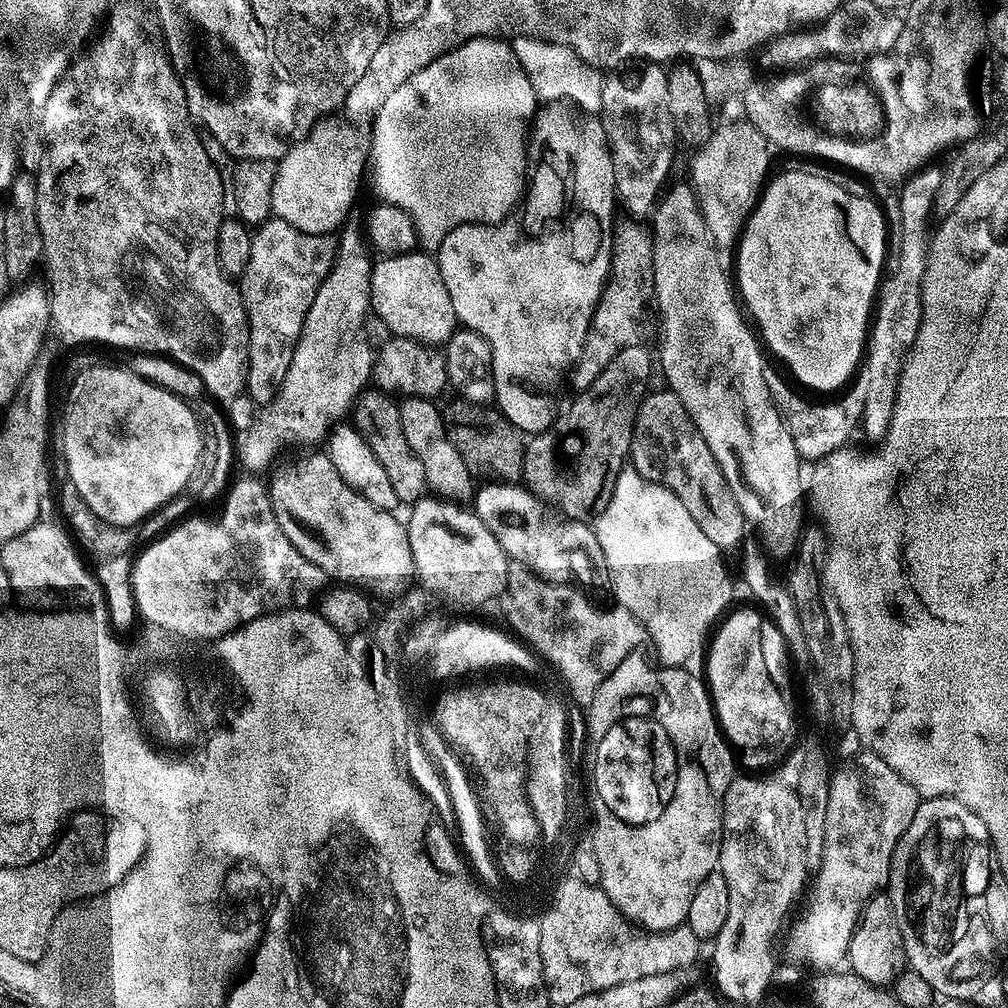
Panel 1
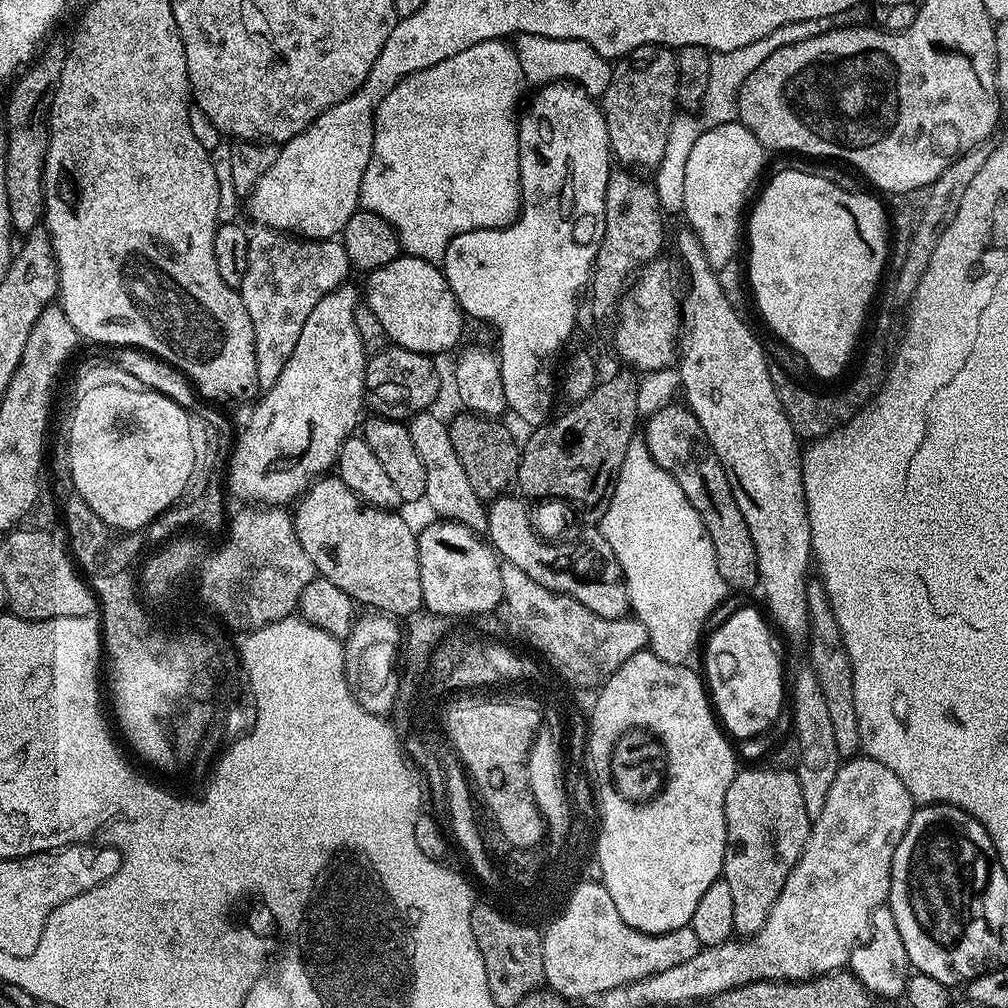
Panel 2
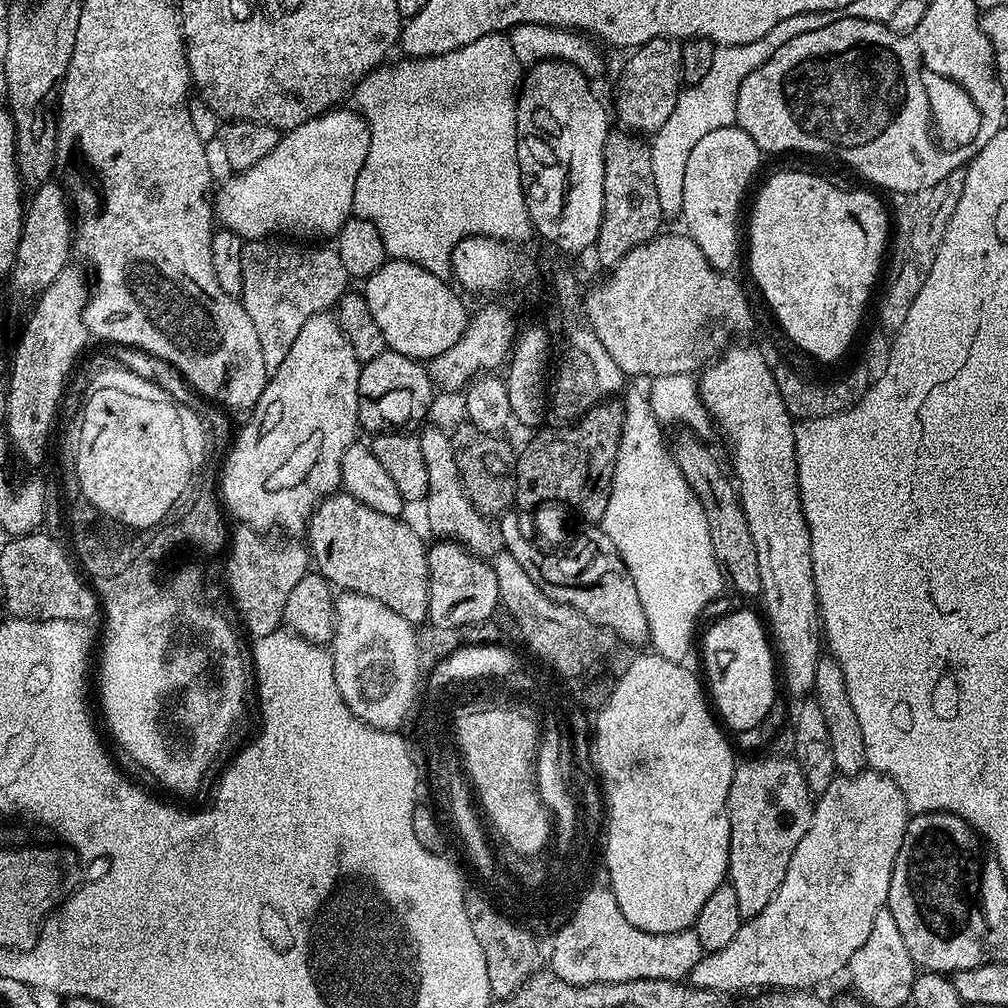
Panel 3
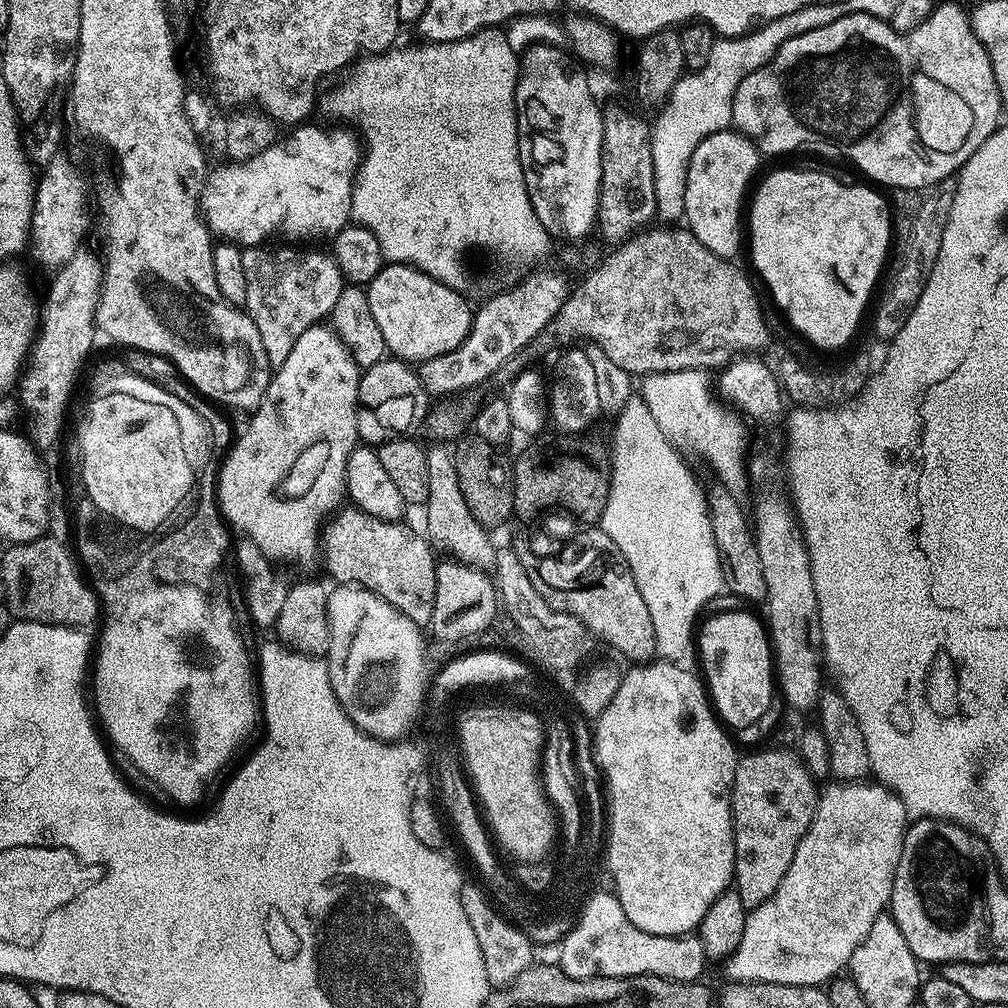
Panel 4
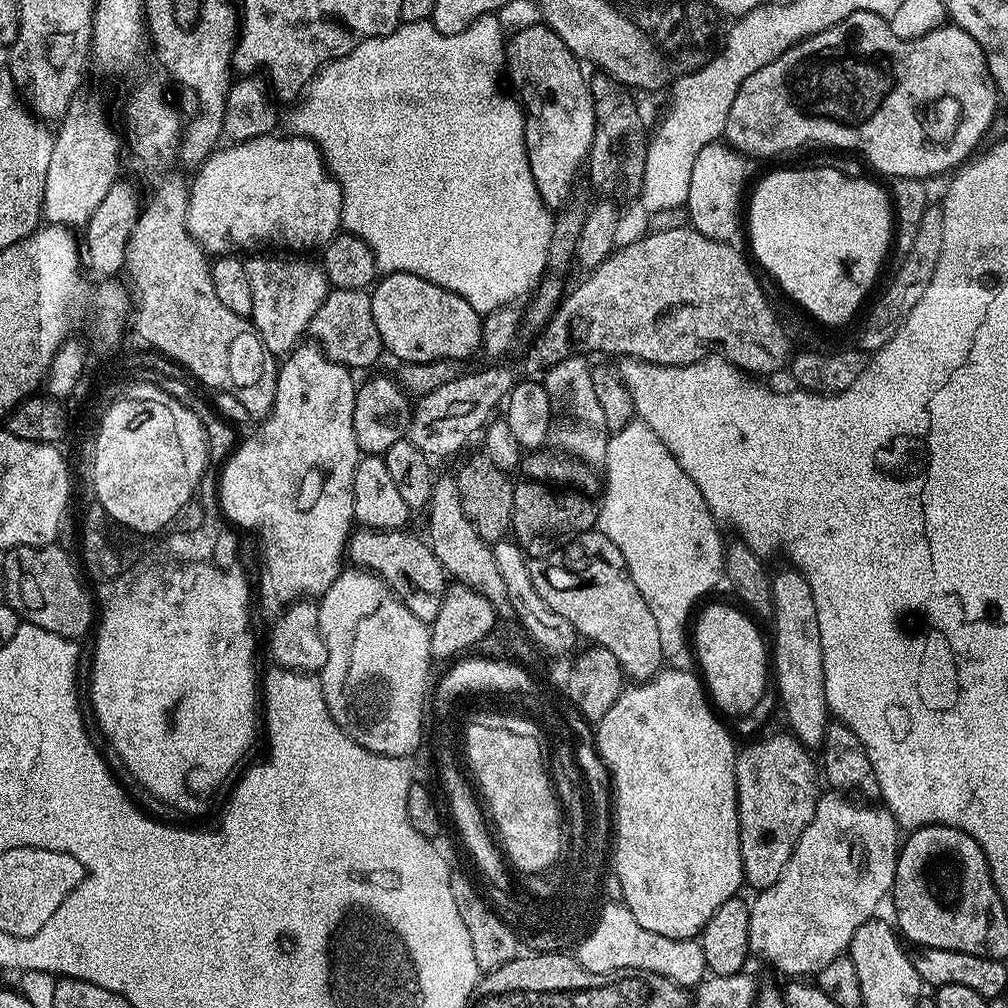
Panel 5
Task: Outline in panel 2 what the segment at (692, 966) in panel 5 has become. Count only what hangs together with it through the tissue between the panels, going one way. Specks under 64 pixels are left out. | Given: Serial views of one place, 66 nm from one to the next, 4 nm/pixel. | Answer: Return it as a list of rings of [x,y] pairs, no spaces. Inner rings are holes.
[[[588,880],[585,884],[577,883],[571,889],[558,914],[552,916],[548,924],[549,928],[545,927],[542,932],[544,979],[547,987],[556,995],[564,997],[569,1002],[580,1000],[583,996],[596,998],[600,993],[608,992],[611,988],[641,980],[662,970],[670,970],[672,966],[678,966],[700,952],[702,945],[698,942],[698,934],[694,934],[690,926],[673,932],[654,933],[631,928],[629,924],[622,922],[622,914],[618,914],[614,906],[614,898],[610,898],[603,883],[593,880]]]

